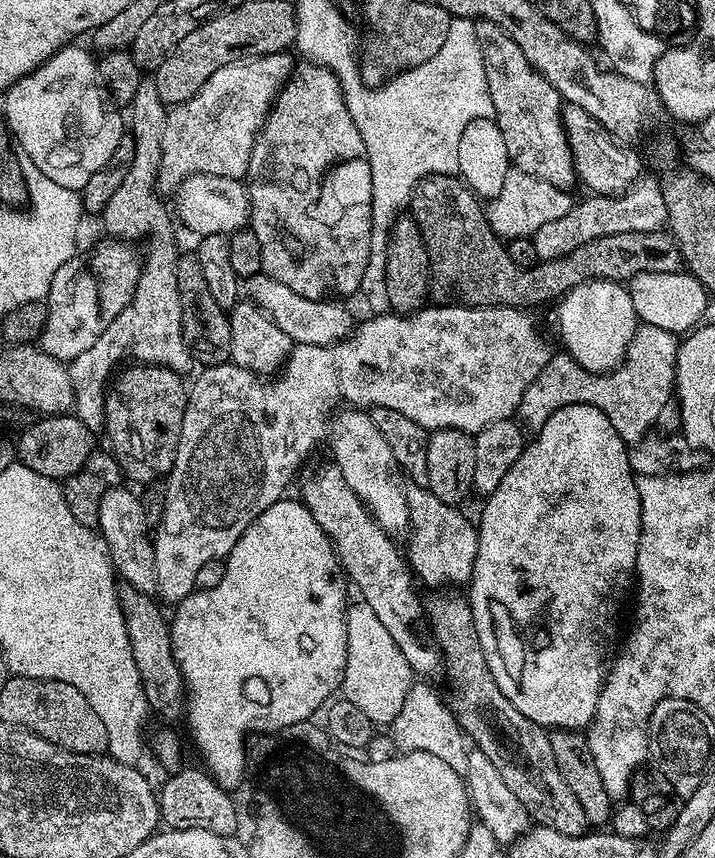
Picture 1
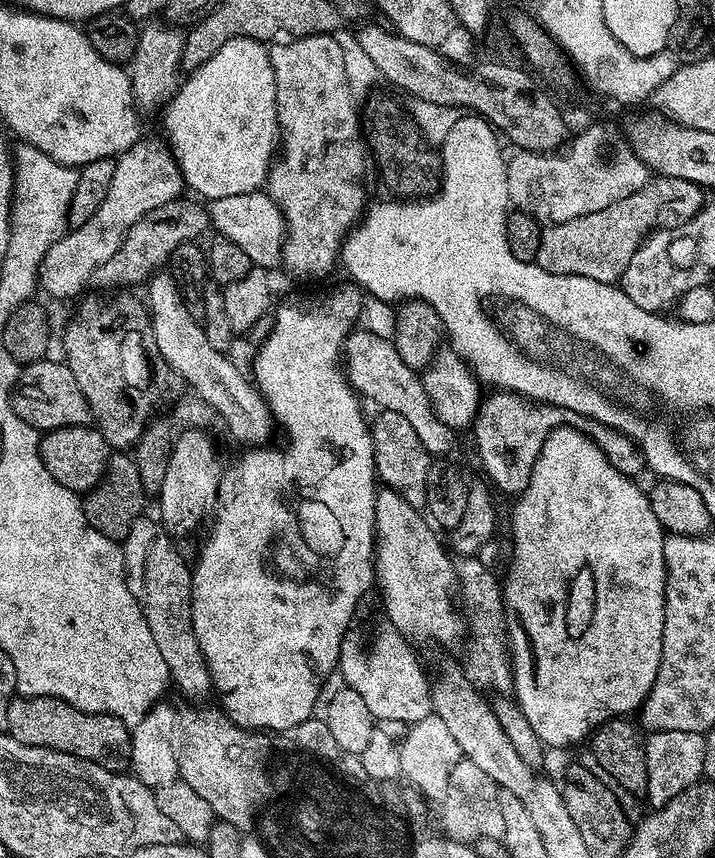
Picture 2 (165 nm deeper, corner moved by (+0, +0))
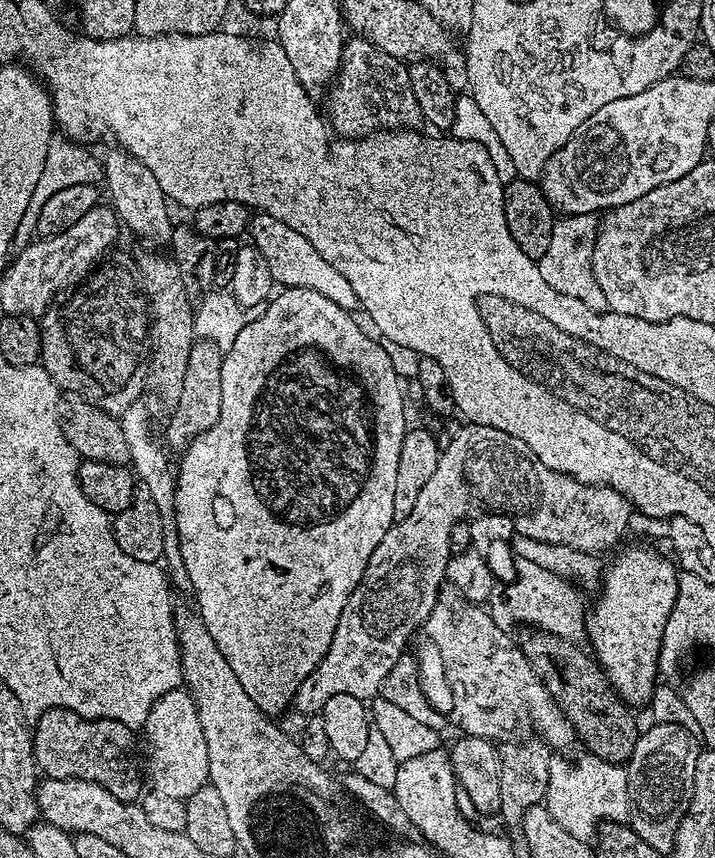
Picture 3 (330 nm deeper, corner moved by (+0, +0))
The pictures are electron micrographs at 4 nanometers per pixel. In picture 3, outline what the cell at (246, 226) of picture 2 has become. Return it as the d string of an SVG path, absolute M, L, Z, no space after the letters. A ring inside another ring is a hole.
M256 212L250 220L250 240L266 258L266 266L270 266L270 274L277 285L315 290L347 312L355 313L360 308L358 294L354 294L350 282L346 282L340 271L334 270L334 266L330 266L330 262L326 262L326 258L298 234L298 230L286 226L286 222L278 222L278 218L270 218L265 212Z

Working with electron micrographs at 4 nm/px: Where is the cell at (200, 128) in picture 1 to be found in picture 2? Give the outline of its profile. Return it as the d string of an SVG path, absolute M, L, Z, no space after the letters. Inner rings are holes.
M137 142L133 148L115 157L114 179L102 206L98 206L98 210L94 210L92 217L82 222L82 226L65 231L63 238L46 250L46 258L42 258L38 273L39 287L46 295L56 300L79 297L87 282L89 284L93 279L96 268L122 246L130 226L150 214L150 210L177 199L183 193L180 191L185 191L184 178L171 151L165 145L163 148L160 144L144 143Z

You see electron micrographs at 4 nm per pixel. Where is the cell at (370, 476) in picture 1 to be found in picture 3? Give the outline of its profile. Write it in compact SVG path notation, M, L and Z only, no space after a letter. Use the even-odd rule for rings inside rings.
M451 595L440 596L426 625L426 633L440 651L440 664L452 691L451 723L453 720L463 735L493 742L504 738L499 736L514 731L519 724L532 724L540 735L537 737L553 750L575 745L576 731L566 714L562 714L558 702L554 702L527 651L491 620L487 607Z

